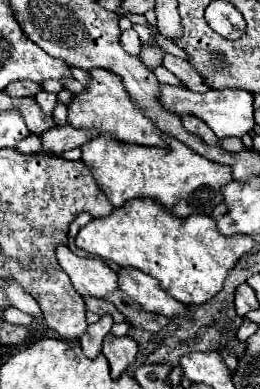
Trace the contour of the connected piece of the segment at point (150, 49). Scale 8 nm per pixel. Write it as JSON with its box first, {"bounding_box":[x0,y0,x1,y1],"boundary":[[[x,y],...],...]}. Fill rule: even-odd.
{"bounding_box":[133,25,165,71],"boundary":[[[133,25],[133,29],[139,33],[139,39],[141,39],[141,53],[139,53],[139,59],[145,63],[147,69],[151,69],[151,71],[157,69],[157,67],[163,63],[165,51],[157,45],[153,29],[147,27],[147,25]]]}

